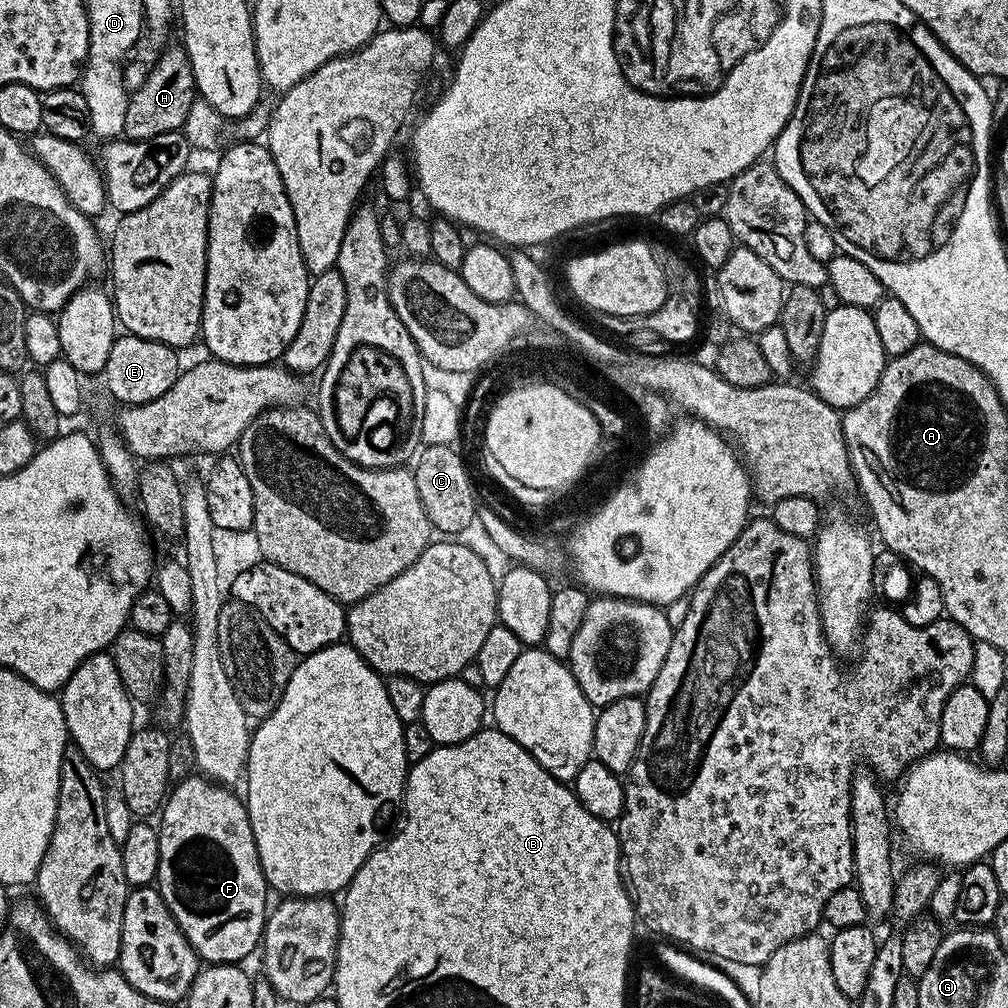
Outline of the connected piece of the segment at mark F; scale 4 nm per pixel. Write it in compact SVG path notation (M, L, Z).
M193 774L169 791L158 816L160 857L155 887L197 957L209 965L239 965L244 962L240 960L246 959L255 948L257 951L262 944L264 921L270 911L270 889L258 858L248 806L232 792L235 791L219 782Z

